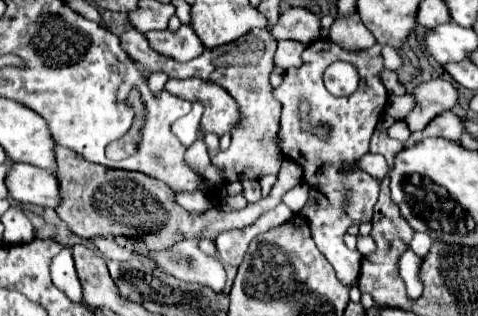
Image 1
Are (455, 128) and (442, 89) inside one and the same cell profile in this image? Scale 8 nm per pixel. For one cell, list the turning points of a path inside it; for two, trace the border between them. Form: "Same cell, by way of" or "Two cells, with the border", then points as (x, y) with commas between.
Two cells, with the border (412, 133), (424, 130), (442, 112), (455, 110)

